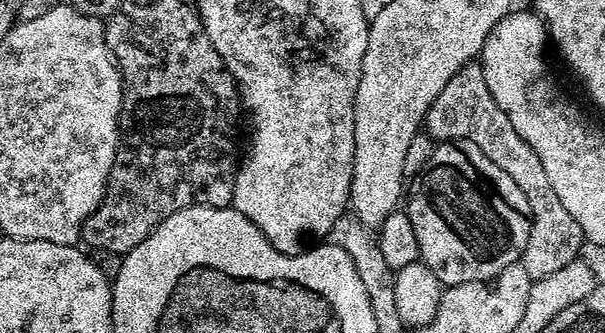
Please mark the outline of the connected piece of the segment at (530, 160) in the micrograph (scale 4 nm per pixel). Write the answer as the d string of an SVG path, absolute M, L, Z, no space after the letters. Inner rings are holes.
M480 62L466 63L449 78L447 85L443 85L441 92L427 109L423 127L434 141L466 139L479 145L483 154L495 161L495 165L499 165L499 169L503 169L503 173L507 173L507 177L511 177L515 185L519 185L523 197L527 197L527 214L531 225L527 249L521 254L520 262L525 264L527 273L534 281L547 278L581 255L583 236L579 223L567 211L563 202L559 201L555 189L551 189L551 181L547 178L543 161L539 161L535 149L531 149L531 145L527 145L527 141L523 141L523 137L515 133L515 125L507 121L507 113L503 113L495 97L491 97L491 89L487 89Z

